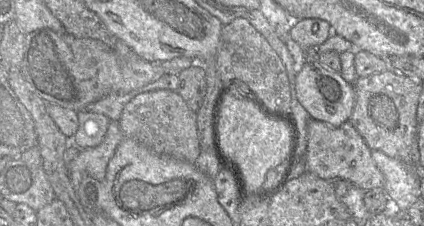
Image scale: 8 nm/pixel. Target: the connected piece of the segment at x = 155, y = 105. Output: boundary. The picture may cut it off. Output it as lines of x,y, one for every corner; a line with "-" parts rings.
158,89
138,94
125,105
118,123
125,137
138,141
159,155
194,164
201,152
196,113
176,91

